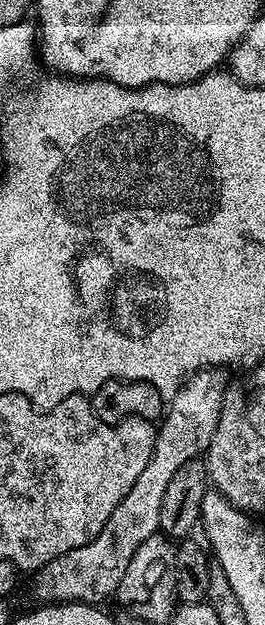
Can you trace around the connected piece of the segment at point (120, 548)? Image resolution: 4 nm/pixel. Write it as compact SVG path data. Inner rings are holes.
M223 370L197 372L188 376L183 387L170 397L155 434L149 466L141 470L137 482L133 482L133 490L121 498L121 506L109 514L109 522L105 522L101 534L97 534L93 542L77 546L77 550L69 550L69 554L61 554L61 558L53 558L53 562L34 573L35 596L39 599L36 601L99 606L104 603L102 600L110 601L114 597L141 542L159 532L161 502L165 499L165 489L173 479L173 474L177 474L177 469L185 466L185 462L200 459L213 442L213 434L217 434L217 422L223 409L223 393L229 387L225 373Z

